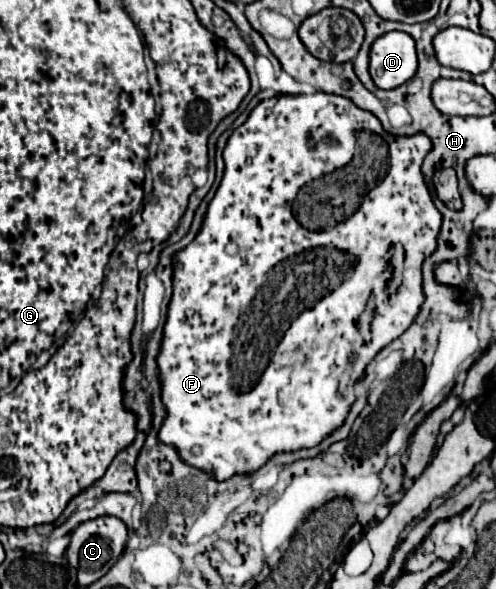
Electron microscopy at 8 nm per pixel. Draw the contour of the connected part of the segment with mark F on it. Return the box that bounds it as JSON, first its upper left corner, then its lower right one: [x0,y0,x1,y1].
[158,92,442,480]

